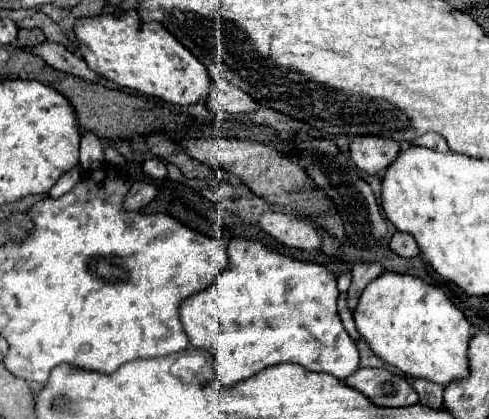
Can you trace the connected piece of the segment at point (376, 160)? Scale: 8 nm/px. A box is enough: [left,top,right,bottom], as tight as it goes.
[351,135,399,175]

